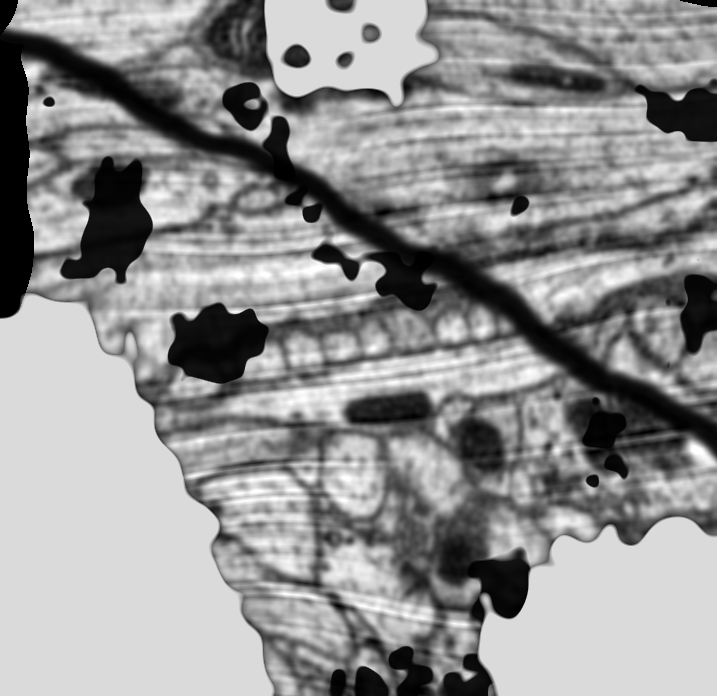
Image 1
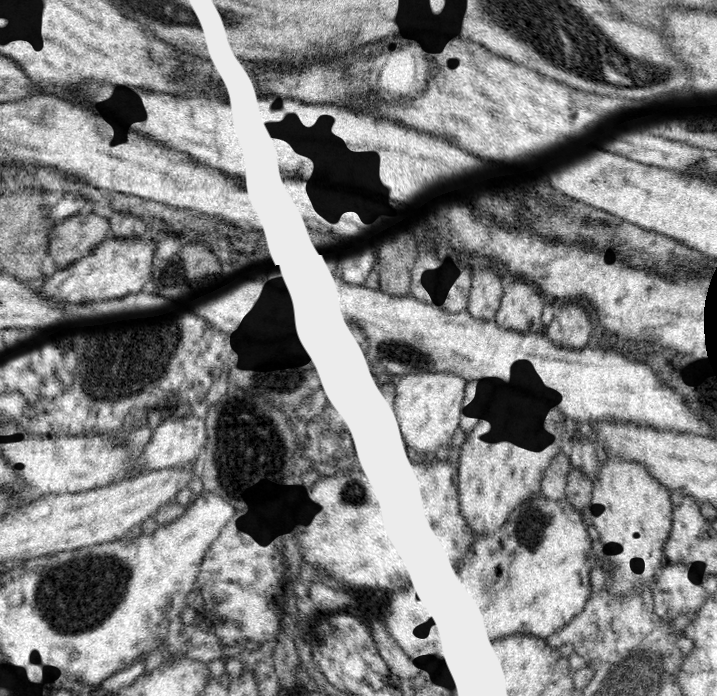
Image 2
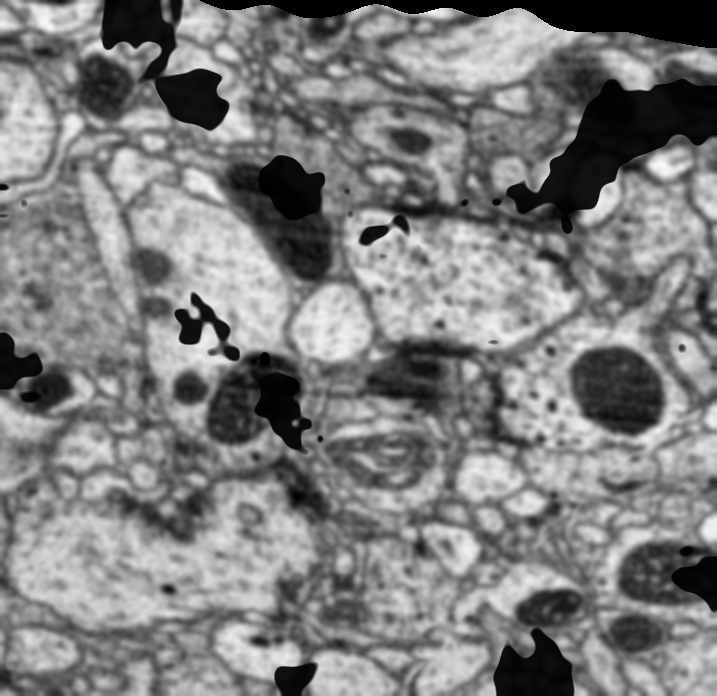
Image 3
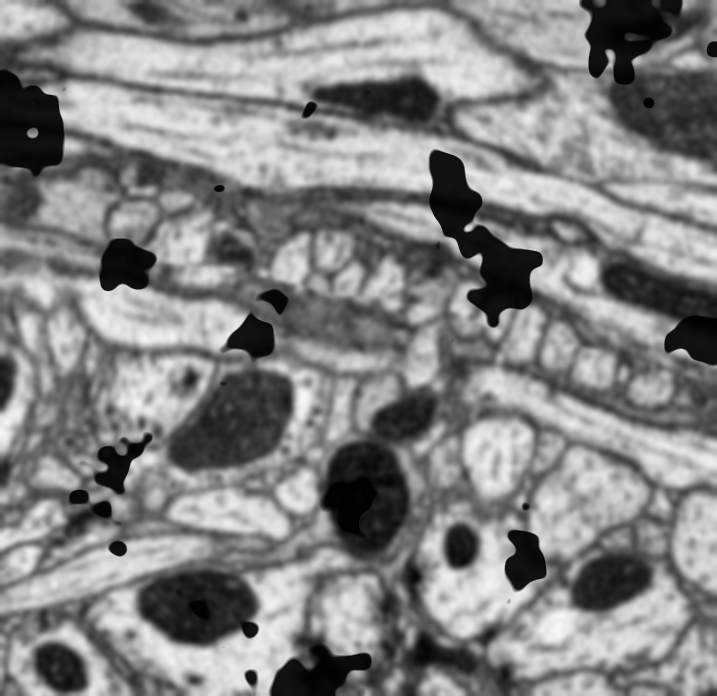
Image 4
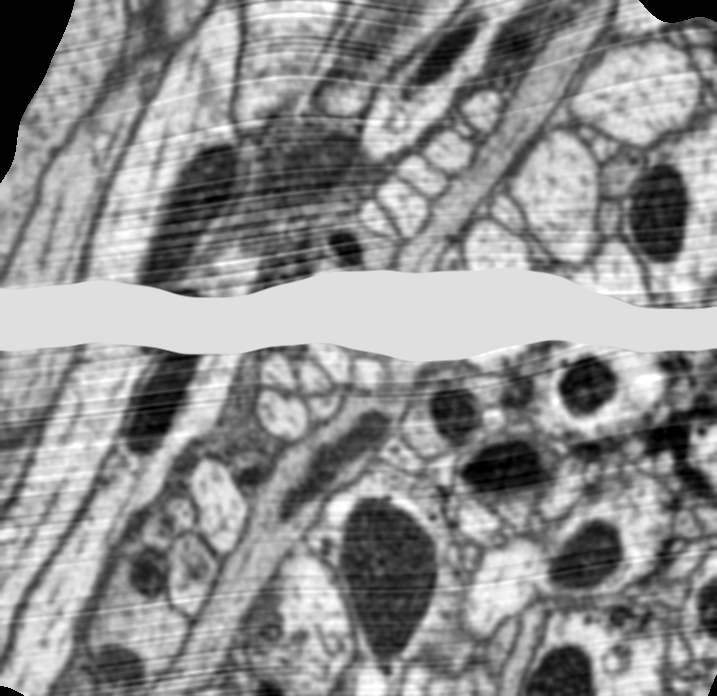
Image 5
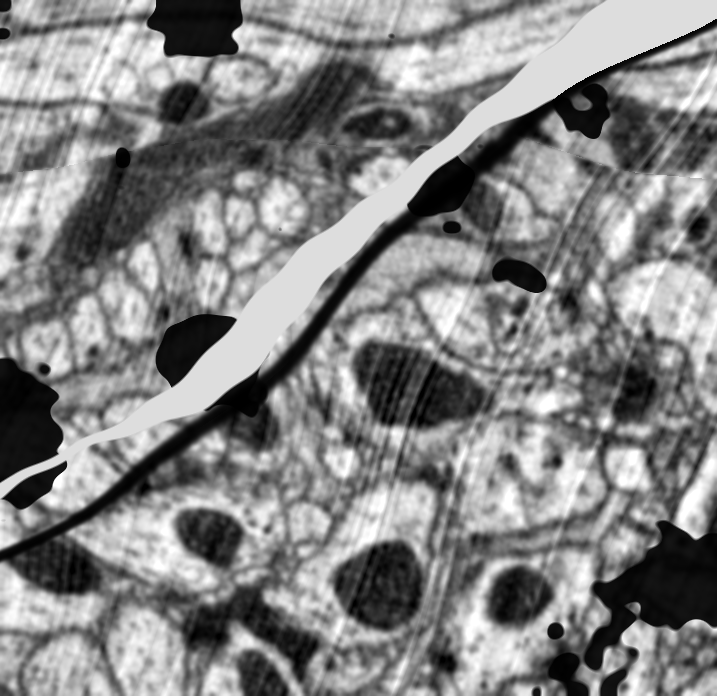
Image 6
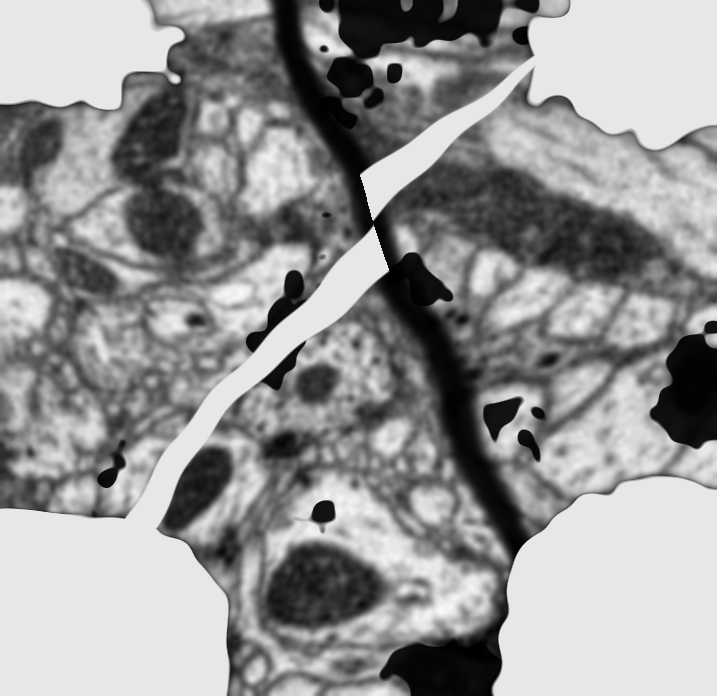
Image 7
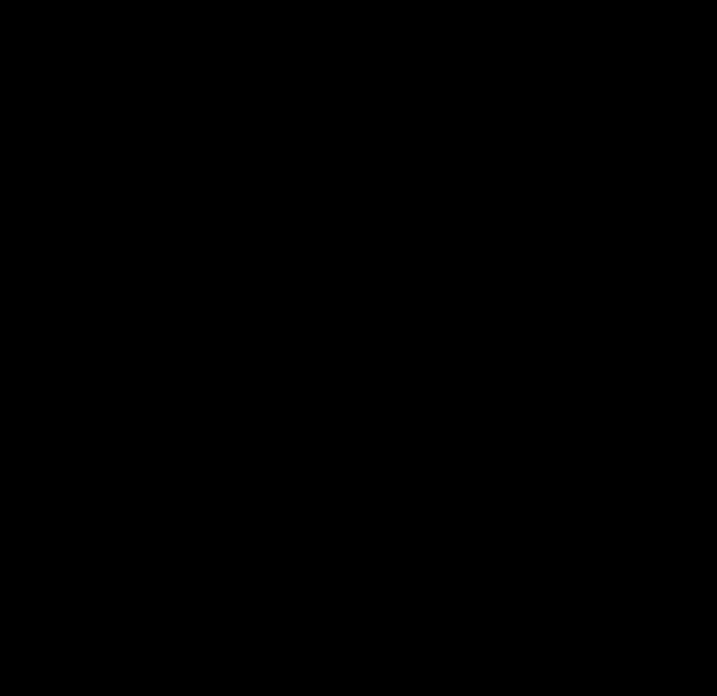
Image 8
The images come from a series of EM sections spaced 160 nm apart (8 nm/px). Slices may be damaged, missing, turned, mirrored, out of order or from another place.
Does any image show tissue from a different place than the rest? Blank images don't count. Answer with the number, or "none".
3

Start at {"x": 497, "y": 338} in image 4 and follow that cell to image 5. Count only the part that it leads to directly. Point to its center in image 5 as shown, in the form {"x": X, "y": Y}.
{"x": 373, "y": 215}

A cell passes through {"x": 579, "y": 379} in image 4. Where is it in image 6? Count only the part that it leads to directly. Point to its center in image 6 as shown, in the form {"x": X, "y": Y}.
{"x": 45, "y": 353}

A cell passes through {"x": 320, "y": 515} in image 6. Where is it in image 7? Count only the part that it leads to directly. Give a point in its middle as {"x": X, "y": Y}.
{"x": 433, "y": 502}

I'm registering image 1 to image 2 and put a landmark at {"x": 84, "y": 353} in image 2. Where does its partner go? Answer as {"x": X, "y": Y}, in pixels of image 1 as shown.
{"x": 634, "y": 440}

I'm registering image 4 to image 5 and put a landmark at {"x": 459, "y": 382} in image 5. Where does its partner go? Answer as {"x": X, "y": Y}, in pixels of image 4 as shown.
{"x": 460, "y": 404}

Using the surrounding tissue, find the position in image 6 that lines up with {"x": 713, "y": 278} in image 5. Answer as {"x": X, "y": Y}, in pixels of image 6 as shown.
{"x": 137, "y": 637}

